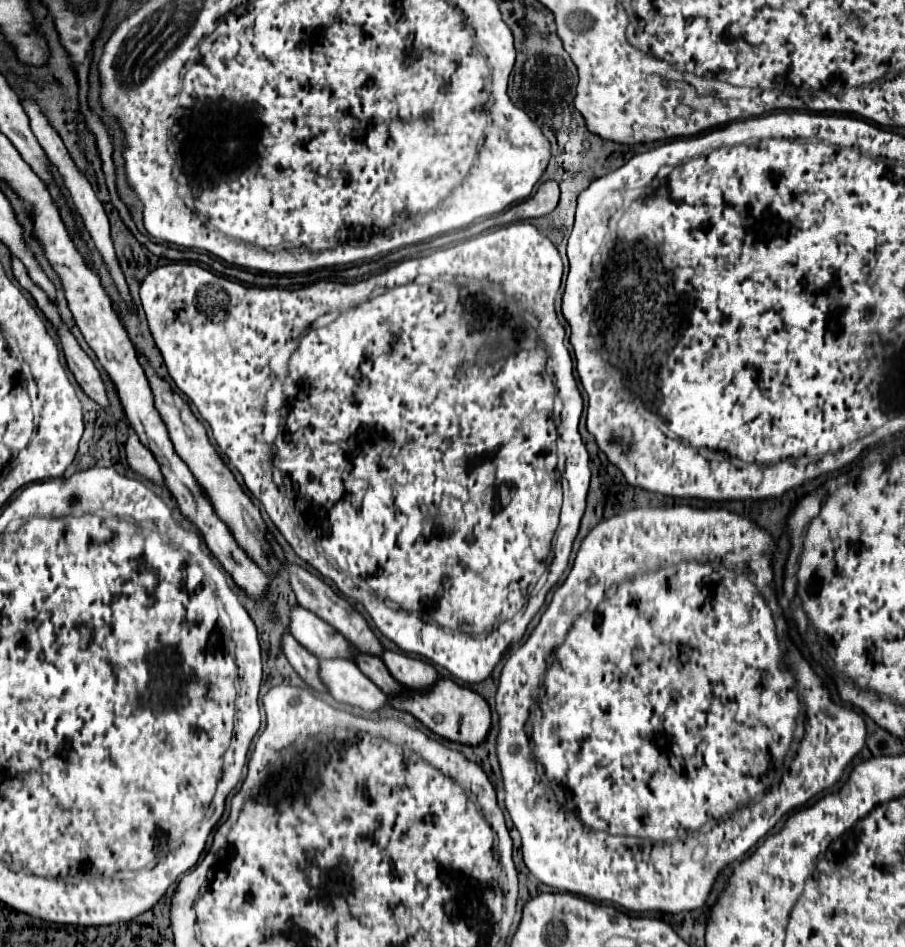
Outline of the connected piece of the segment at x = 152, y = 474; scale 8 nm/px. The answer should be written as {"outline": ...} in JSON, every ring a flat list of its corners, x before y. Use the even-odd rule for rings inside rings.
{"outline":[[133,430,129,432,129,440,127,440,125,448,127,448,129,466,131,466,135,472,147,476,147,478,153,480,155,484,161,484,161,486,165,484,165,482,163,482,163,476,161,476,161,472,159,472,157,460,155,460,153,454,139,442,139,438,135,436]]}

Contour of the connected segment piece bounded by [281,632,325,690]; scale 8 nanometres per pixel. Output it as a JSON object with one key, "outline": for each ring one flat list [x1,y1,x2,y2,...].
{"outline":[[289,632,283,634,281,638,281,648,283,654,287,656,289,664,297,670,297,674,315,690,325,690,325,686,321,684,319,676,317,676,317,658,305,648,301,646]]}

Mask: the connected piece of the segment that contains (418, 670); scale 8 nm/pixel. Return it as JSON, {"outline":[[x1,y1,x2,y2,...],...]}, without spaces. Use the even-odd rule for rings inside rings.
{"outline":[[383,650,381,660,391,672,391,676,407,688,425,690,433,686,435,680,439,680,439,674,435,672,435,668,429,662,423,662,419,658,409,658,405,654]]}

